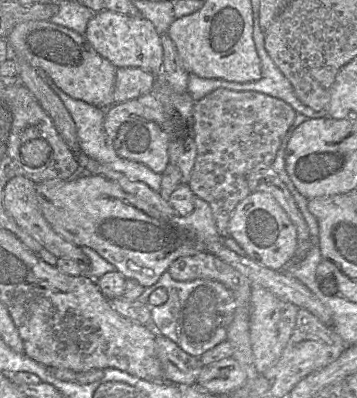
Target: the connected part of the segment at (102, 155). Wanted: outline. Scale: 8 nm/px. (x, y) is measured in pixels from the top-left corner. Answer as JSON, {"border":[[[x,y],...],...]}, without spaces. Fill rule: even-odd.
{"border":[[[36,69],[39,76],[51,87],[51,89],[59,96],[67,110],[69,111],[77,130],[77,136],[80,143],[81,153],[108,166],[110,169],[126,175],[133,181],[140,181],[148,185],[152,190],[159,192],[161,189],[161,174],[153,172],[144,164],[127,160],[119,157],[115,151],[108,146],[106,142],[106,132],[104,128],[105,110],[85,101],[74,99],[62,91],[51,79],[51,77],[42,69]]]}

